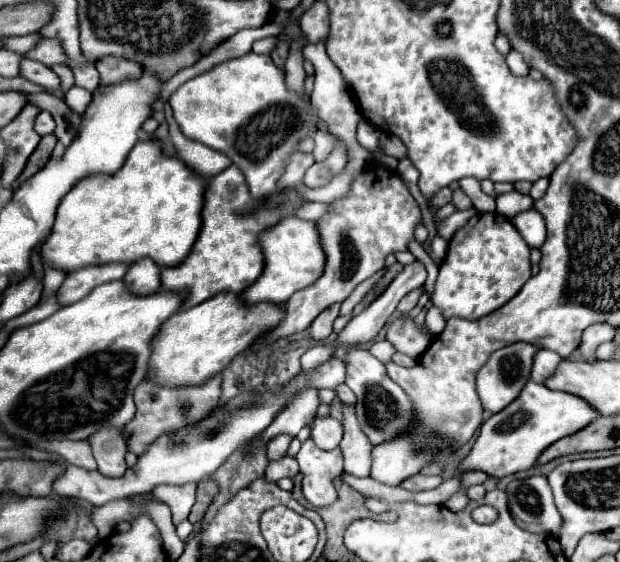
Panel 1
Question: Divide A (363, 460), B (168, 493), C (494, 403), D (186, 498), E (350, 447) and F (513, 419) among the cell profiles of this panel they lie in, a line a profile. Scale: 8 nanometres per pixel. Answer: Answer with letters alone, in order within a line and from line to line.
A E
B D
C
F

